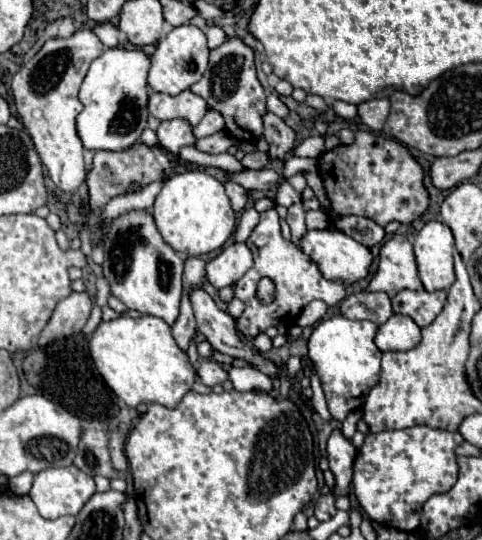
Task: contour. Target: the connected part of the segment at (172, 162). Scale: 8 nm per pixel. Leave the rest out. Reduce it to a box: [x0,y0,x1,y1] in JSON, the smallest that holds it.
[87,144,183,242]

